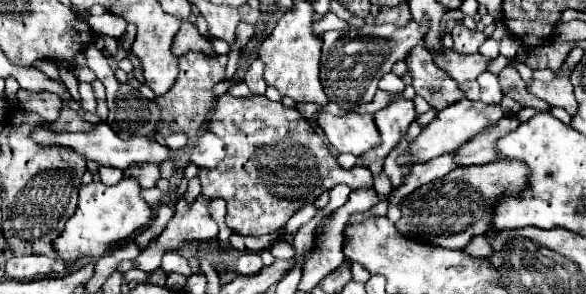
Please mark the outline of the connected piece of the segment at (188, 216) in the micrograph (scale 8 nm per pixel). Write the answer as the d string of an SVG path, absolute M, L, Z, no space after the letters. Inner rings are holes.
M180 195L178 201L176 201L174 217L170 219L170 223L166 225L166 229L162 231L162 235L156 237L146 249L142 249L142 253L140 253L134 261L136 261L138 269L142 269L142 271L148 271L148 273L150 273L150 271L156 271L156 269L160 269L160 259L162 259L164 253L176 251L176 249L180 249L182 245L192 243L192 241L196 241L196 243L212 241L212 239L216 237L216 233L218 233L218 225L216 225L216 221L212 219L212 215L210 215L210 211L208 211L208 197L198 195L198 197L190 203L190 201L186 201L184 195Z

